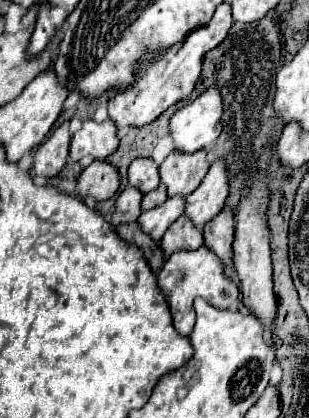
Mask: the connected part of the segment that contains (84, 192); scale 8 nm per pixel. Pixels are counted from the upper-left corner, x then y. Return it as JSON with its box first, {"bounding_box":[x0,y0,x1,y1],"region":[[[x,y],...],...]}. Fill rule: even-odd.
{"bounding_box":[74,161,120,201],"region":[[[94,161],[78,177],[74,193],[80,199],[94,197],[96,201],[104,201],[118,191],[118,185],[120,185],[118,169],[108,161]]]}

